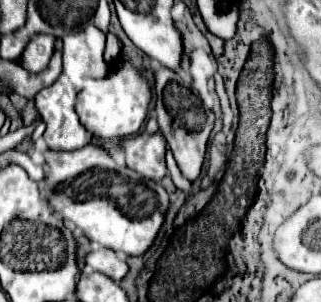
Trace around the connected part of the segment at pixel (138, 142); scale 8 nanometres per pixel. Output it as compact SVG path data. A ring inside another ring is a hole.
M141 131L135 137L127 137L119 141L119 149L125 153L127 167L137 171L139 175L161 181L167 175L165 167L165 137L161 133L145 133Z

